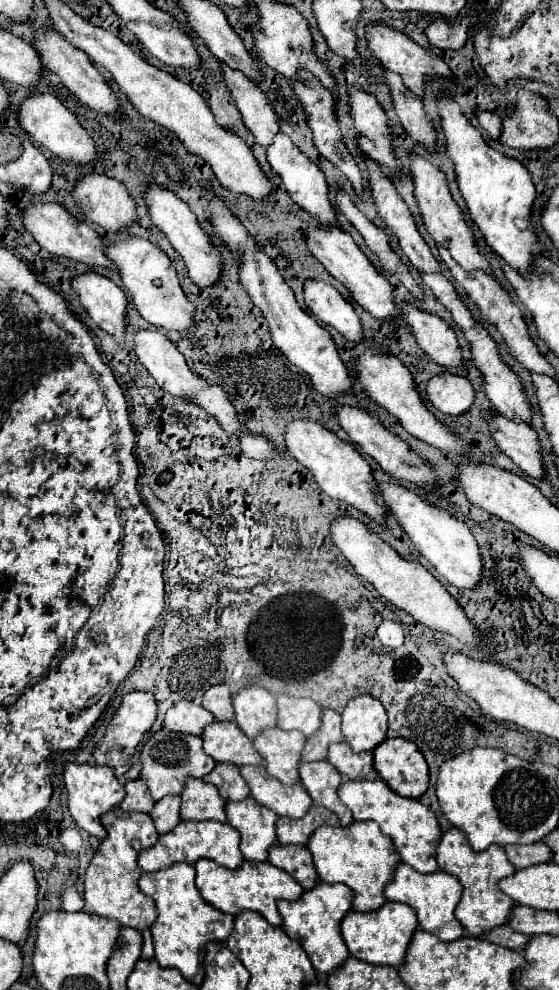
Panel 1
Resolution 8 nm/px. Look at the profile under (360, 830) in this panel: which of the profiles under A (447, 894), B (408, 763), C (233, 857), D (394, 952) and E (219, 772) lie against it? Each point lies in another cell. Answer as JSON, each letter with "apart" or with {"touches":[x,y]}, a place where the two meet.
{"A":{"touches":[389,881]},"B":"apart","C":"apart","D":{"touches":[370,910]},"E":"apart"}

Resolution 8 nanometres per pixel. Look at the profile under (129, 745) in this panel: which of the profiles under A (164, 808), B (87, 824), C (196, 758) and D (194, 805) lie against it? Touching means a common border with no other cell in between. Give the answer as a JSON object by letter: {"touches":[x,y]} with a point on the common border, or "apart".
{"A":"apart","B":{"touches":[110,767]},"C":{"touches":[142,741]},"D":"apart"}

